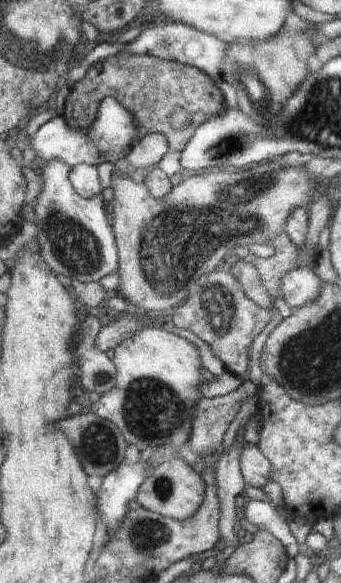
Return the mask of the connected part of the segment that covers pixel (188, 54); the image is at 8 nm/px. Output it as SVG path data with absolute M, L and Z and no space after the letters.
M169 21L151 23L149 28L129 44L125 50L118 54L126 54L127 52L141 55L149 54L150 56L158 56L162 60L178 61L188 66L195 66L211 78L221 81L219 68L221 67L220 63L226 56L228 43L207 32L197 31L190 25Z

